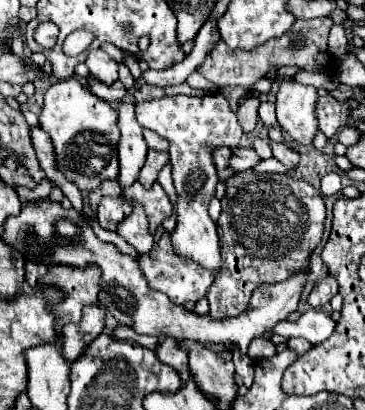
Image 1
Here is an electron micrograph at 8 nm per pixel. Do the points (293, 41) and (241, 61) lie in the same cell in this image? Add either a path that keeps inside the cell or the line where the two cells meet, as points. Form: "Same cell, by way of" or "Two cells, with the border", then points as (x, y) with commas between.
Same cell, by way of (270, 56)

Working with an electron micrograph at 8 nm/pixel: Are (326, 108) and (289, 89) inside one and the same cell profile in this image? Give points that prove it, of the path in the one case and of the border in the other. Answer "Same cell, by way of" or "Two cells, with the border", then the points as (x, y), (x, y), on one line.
Two cells, with the border (319, 97), (318, 103), (315, 105), (315, 115), (318, 119), (319, 131)

